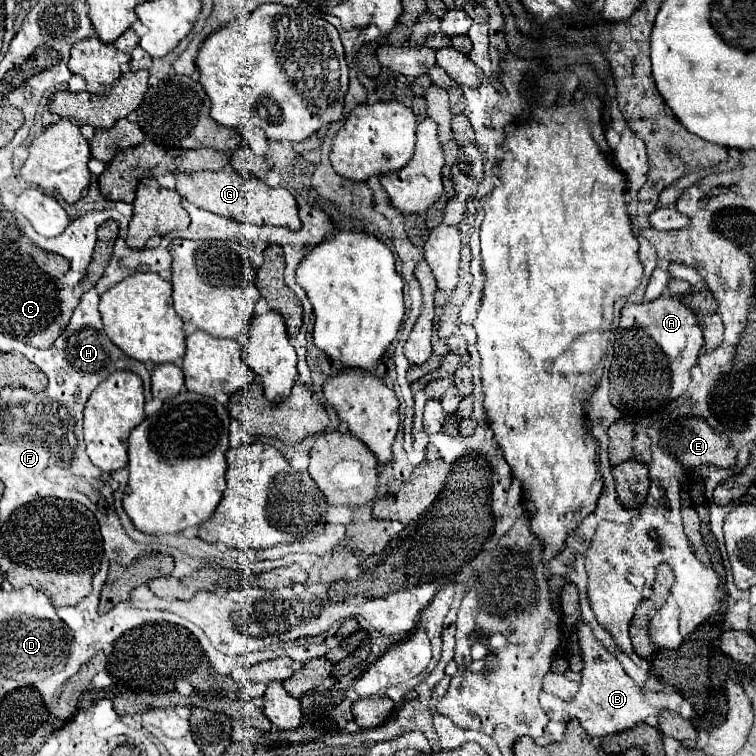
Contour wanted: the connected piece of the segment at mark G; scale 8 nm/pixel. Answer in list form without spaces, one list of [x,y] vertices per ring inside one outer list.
[[[198,171],[198,173],[178,173],[176,191],[192,205],[206,209],[210,213],[222,215],[226,219],[246,221],[252,225],[278,225],[290,231],[300,231],[302,223],[298,217],[298,205],[294,195],[284,187],[268,187],[262,179],[244,177],[234,171]]]

